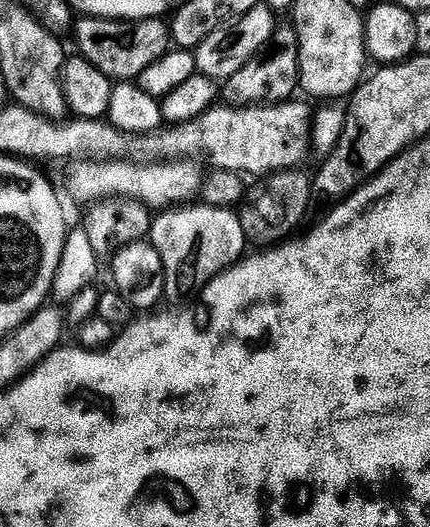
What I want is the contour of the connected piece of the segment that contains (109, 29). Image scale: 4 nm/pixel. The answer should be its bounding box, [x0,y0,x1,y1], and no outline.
[76,16,171,80]

